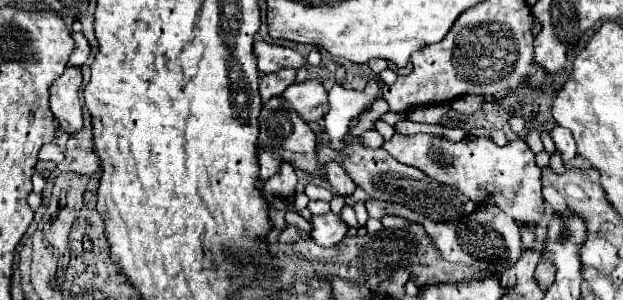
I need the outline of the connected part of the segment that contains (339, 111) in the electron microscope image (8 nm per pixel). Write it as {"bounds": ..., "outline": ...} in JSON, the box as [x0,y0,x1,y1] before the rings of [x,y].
{"bounds":[324,77,380,150],"outline":[[[370,77],[364,91],[345,89],[335,83],[328,92],[329,111],[324,117],[326,133],[330,135],[330,147],[340,150],[345,147],[344,136],[350,129],[350,119],[358,117],[380,93],[378,77]]]}

